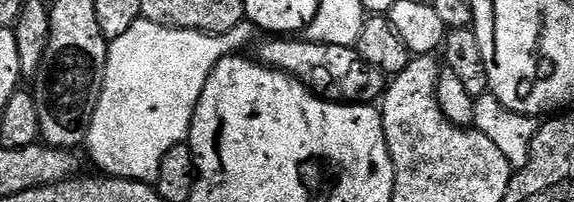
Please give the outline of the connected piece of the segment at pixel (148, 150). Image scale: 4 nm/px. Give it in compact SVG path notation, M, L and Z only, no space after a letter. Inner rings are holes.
M140 18L133 22L133 26L129 26L129 30L125 30L125 34L121 34L121 38L110 41L103 93L97 102L97 110L85 141L86 147L91 147L91 160L100 168L98 171L116 180L154 181L161 170L161 158L165 158L173 146L188 139L201 90L217 62L226 56L242 53L246 44L254 45L255 35L255 25L246 18L233 26L233 30L220 36L200 34L197 30L184 28L166 28L157 22Z

